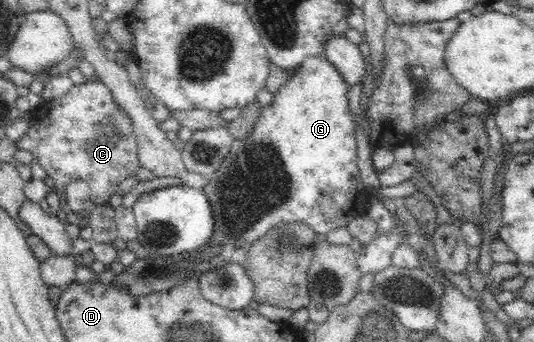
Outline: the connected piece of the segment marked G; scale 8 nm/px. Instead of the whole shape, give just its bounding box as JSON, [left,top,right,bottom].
[109,55,370,299]

